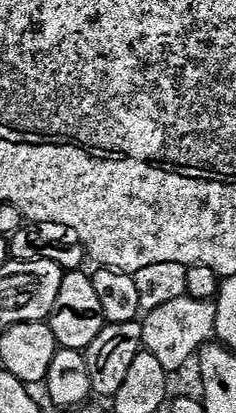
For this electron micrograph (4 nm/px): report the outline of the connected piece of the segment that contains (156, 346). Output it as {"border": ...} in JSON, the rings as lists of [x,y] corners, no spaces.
{"border":[[[186,296],[180,297],[172,303],[163,303],[163,307],[148,310],[141,321],[141,330],[143,331],[141,344],[144,352],[155,355],[155,359],[159,359],[159,364],[163,366],[166,373],[173,375],[176,374],[176,369],[183,368],[192,357],[194,360],[204,345],[210,344],[211,338],[217,331],[217,307],[213,301],[191,299]]]}

